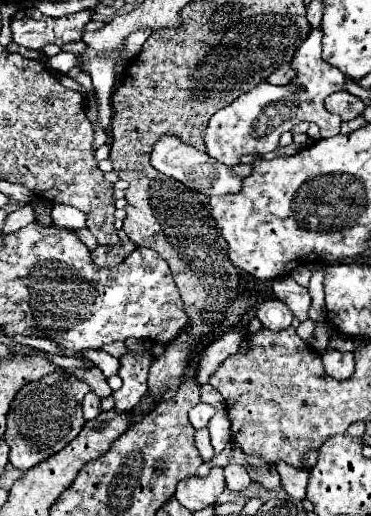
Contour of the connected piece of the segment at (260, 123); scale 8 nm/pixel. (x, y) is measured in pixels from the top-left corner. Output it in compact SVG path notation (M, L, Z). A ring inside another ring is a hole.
M321 28L309 30L307 38L301 42L299 50L295 52L291 60L291 68L297 72L297 76L283 86L271 86L269 82L261 82L247 94L239 96L233 104L225 106L223 110L217 110L207 128L205 128L205 148L207 154L227 166L233 166L239 162L239 156L243 154L267 154L273 152L279 146L279 136L285 130L291 130L301 120L315 122L321 128L323 138L331 138L339 134L341 118L327 112L323 106L323 100L343 90L343 72L321 58Z

